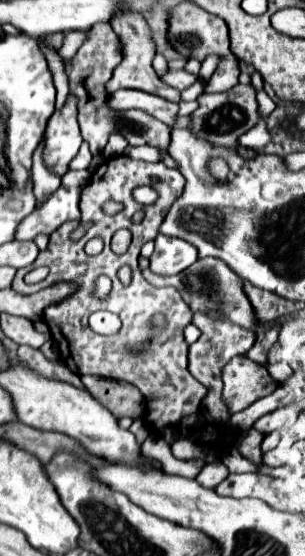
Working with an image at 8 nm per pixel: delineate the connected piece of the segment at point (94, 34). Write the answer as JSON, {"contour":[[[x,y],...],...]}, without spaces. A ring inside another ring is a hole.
{"contour":[[[110,23],[94,25],[88,31],[86,41],[82,47],[76,51],[72,59],[64,59],[64,69],[68,73],[68,83],[70,83],[70,95],[78,99],[78,123],[84,141],[88,141],[90,151],[98,155],[112,133],[122,133],[128,141],[128,145],[140,146],[152,145],[152,147],[162,147],[166,149],[170,143],[170,127],[164,125],[162,121],[156,121],[150,113],[144,113],[140,109],[128,109],[128,111],[116,111],[108,105],[108,91],[106,91],[106,81],[112,77],[114,67],[122,61],[122,53],[118,49],[120,39],[116,37],[114,29]]]}

